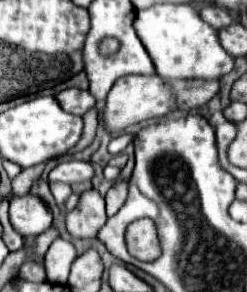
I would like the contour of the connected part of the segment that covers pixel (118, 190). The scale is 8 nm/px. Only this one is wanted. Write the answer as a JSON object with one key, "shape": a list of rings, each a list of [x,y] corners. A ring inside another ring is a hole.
{"shape":[[[115,182],[109,188],[107,196],[105,196],[105,200],[107,200],[107,216],[109,218],[117,214],[117,210],[123,206],[125,198],[127,198],[127,182]]]}

